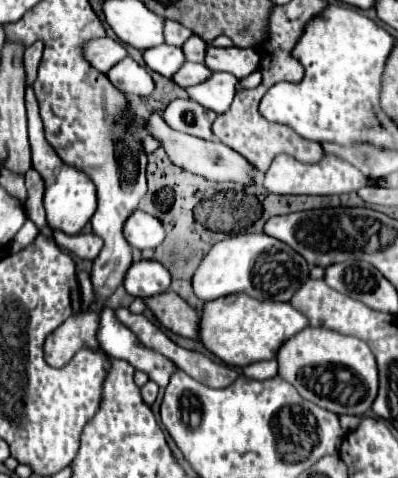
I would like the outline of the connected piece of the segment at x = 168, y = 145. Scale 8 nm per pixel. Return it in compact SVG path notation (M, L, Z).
M152 113L148 117L146 131L160 143L160 147L166 151L168 159L184 171L190 171L194 175L200 175L200 177L216 181L216 183L222 183L222 181L234 181L240 185L252 185L254 183L254 177L252 177L254 167L244 159L244 173L242 173L242 159L238 157L236 151L232 151L230 147L226 147L218 141L206 141L206 139L198 139L198 137L188 135L188 133L174 131L172 127L166 125L166 121L162 119L160 113Z

